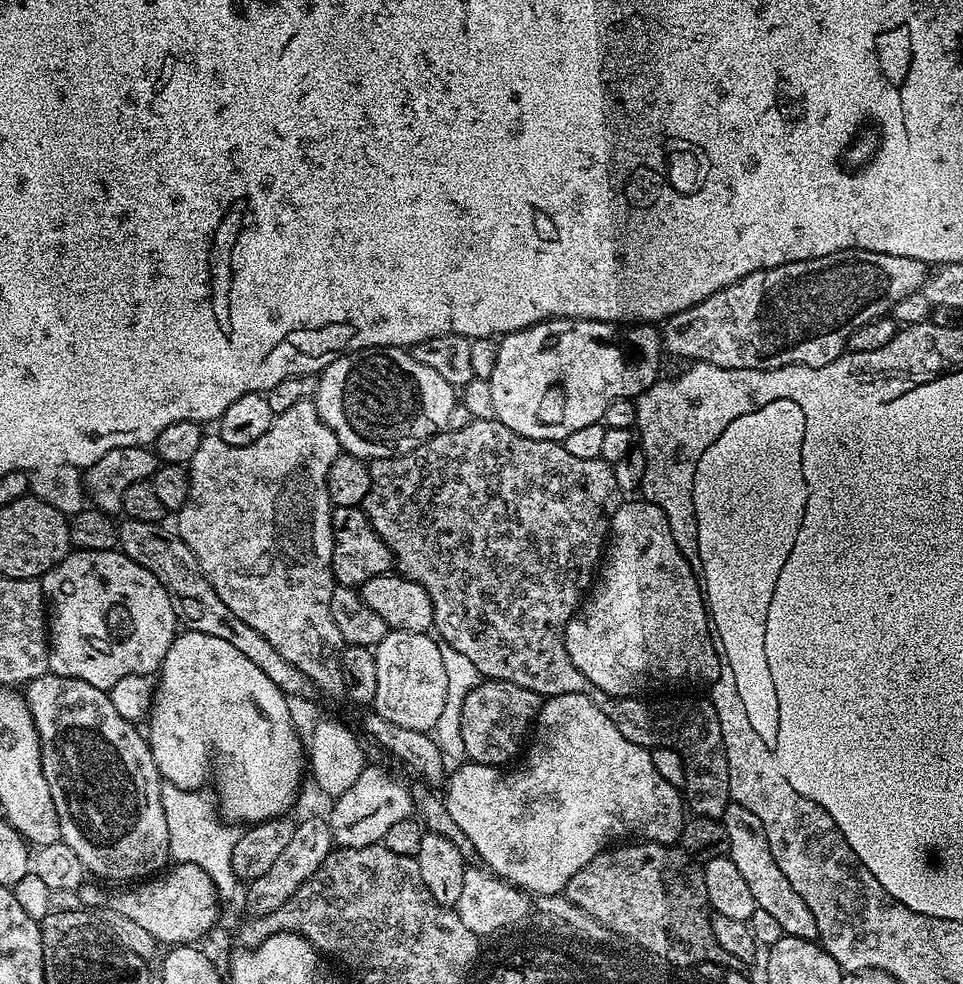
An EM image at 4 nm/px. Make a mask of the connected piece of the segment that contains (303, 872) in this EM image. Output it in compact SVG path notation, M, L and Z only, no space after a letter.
M316 816L310 817L309 820L301 819L290 843L284 847L282 855L274 861L274 867L266 874L262 874L262 878L247 885L249 913L259 914L265 910L270 912L278 910L278 906L289 900L294 890L298 890L298 886L302 886L302 882L306 882L306 878L310 878L310 874L314 874L314 870L318 870L318 866L322 866L322 862L326 862L326 858L332 855L333 851L334 841L327 819L320 817L319 820Z

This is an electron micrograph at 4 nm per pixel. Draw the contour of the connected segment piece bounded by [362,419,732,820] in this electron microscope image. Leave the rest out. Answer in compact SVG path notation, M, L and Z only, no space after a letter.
M471 420L466 426L462 426L462 430L445 430L437 432L435 436L431 436L429 440L423 440L417 448L410 450L401 456L387 456L381 460L371 461L368 465L370 470L370 478L372 485L370 486L370 494L366 494L363 502L364 513L368 516L368 520L374 526L374 530L378 534L378 538L382 538L382 542L386 547L392 551L392 558L394 561L394 568L399 575L404 576L408 580L418 582L418 586L422 586L422 590L426 590L426 594L430 594L430 602L434 606L434 618L432 619L432 628L435 635L439 637L443 643L449 644L454 650L458 650L458 654L466 654L466 658L470 658L470 662L474 662L474 666L478 666L481 677L489 680L505 680L506 682L514 682L514 686L522 686L526 690L534 690L542 698L550 696L557 696L558 694L586 694L586 698L590 698L590 702L594 702L594 706L601 708L604 713L608 715L614 722L614 726L618 726L618 730L622 730L622 735L625 738L630 738L630 742L634 742L638 746L647 748L669 748L674 750L682 758L684 763L684 787L682 789L683 799L686 801L686 808L692 816L705 816L706 818L721 819L726 810L726 806L732 803L732 795L727 789L727 768L724 766L723 752L720 748L720 732L716 725L717 718L712 713L712 708L706 707L706 704L693 703L692 701L684 701L681 704L666 704L656 705L656 707L647 707L643 710L637 705L637 699L634 696L608 696L602 690L598 690L598 686L594 686L594 682L590 682L590 678L586 678L586 674L582 674L578 670L578 666L574 666L574 662L570 662L570 654L566 654L566 642L564 641L564 631L566 630L566 622L576 613L577 608L580 607L586 593L589 591L590 585L594 580L594 573L597 571L598 565L602 560L602 549L606 544L606 537L609 535L612 519L614 514L619 510L622 503L622 493L618 482L614 482L614 470L611 464L604 460L591 460L590 458L574 458L574 454L570 454L565 450L563 443L554 440L535 440L534 438L526 438L522 434L514 434L514 430L510 430L506 426L502 426L500 420Z

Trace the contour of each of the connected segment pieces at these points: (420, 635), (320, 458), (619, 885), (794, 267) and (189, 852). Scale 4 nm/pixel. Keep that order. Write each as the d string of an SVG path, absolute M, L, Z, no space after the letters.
M390 630L374 651L378 662L378 694L374 711L394 722L394 726L431 733L442 714L442 706L446 706L446 669L440 644L428 632Z
M312 400L297 402L295 406L290 406L290 410L277 412L276 421L272 423L270 430L266 430L266 434L262 434L258 442L250 442L250 446L230 446L222 442L219 434L206 434L202 442L198 442L194 458L186 465L190 478L190 494L186 498L186 506L182 506L175 517L177 520L174 525L180 539L186 542L186 546L190 546L202 574L210 582L210 586L214 586L214 594L218 594L218 598L222 598L222 602L226 602L226 606L230 606L230 610L234 610L234 614L238 614L238 618L242 618L242 622L250 626L250 630L258 630L258 634L262 634L262 638L266 638L266 642L270 642L270 646L274 646L274 650L278 650L278 654L282 654L282 658L286 658L290 666L296 666L302 674L306 674L306 678L314 682L316 691L321 697L338 696L338 698L344 696L340 653L344 651L346 645L342 634L338 634L338 626L334 626L334 618L330 614L330 594L334 587L332 579L334 505L326 486L326 474L330 474L330 465L334 463L334 458L340 456L341 451L338 438L334 438L334 430L330 430L330 426L326 426L326 422L318 418L318 410Z
M624 842L619 846L609 846L570 878L563 895L574 902L574 906L585 908L603 927L612 925L613 928L627 932L633 945L653 952L657 961L665 959L678 962L679 965L714 962L717 966L732 966L737 963L734 954L726 954L726 950L718 946L718 938L714 938L713 913L708 906L703 867L676 844Z
M851 248L845 252L835 252L825 256L811 256L808 260L790 262L782 266L774 266L773 268L763 268L757 272L746 274L738 282L734 282L730 286L710 294L710 298L706 298L702 302L698 302L694 306L674 314L669 320L663 321L662 327L659 329L662 348L667 355L669 352L672 356L688 360L684 362L713 364L719 368L733 368L734 370L762 370L763 368L781 368L782 366L794 366L795 364L798 366L814 366L815 368L826 366L830 362L834 362L839 356L845 355L850 334L854 330L858 330L858 326L866 326L866 322L876 320L879 316L889 315L895 309L896 304L902 302L902 298L921 291L929 275L929 265L922 263L920 260L902 258L894 254L871 252L861 248Z
M165 783L162 787L162 806L166 810L166 830L168 831L168 855L181 864L197 864L206 874L210 874L217 889L224 890L227 884L237 883L232 869L234 842L238 835L231 823L225 822L211 795L203 796L200 790L179 788Z

